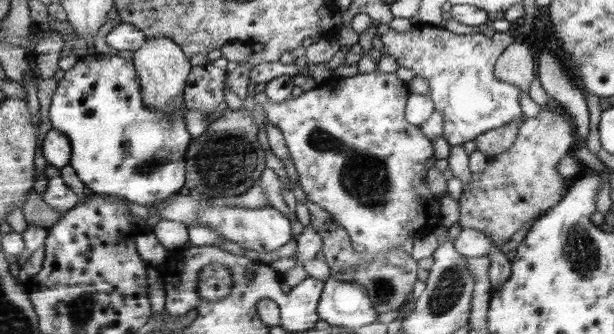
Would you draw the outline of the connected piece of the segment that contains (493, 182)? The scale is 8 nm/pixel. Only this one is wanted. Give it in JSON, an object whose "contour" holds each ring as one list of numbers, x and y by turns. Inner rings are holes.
{"contour":[[541,105,541,108,537,116,523,120,519,126,516,140,508,150,490,157,487,168,483,171,472,173,470,182,462,187,463,191,458,200,460,211,458,223,462,229,482,231,485,235,490,236,493,244,500,249,525,223,545,214,551,207,557,206,568,190,565,179,559,173,558,163,576,146,577,139,574,136,572,121,559,112,549,110,548,105]]}

